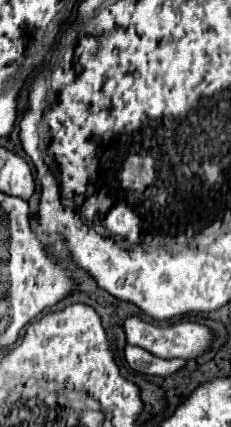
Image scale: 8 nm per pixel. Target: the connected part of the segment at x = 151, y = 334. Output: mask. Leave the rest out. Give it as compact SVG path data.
M128 317L124 323L124 331L126 331L130 345L138 345L138 347L142 347L158 357L164 357L164 359L174 359L174 357L196 359L208 351L210 343L214 339L214 331L210 327L206 327L202 323L192 323L192 321L182 321L176 325L158 327L158 325L144 323L140 317Z

